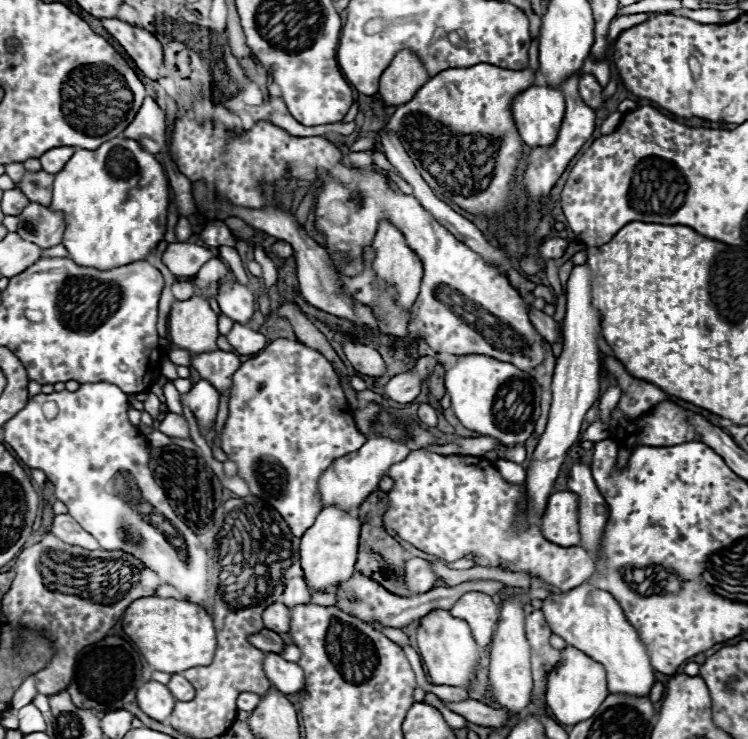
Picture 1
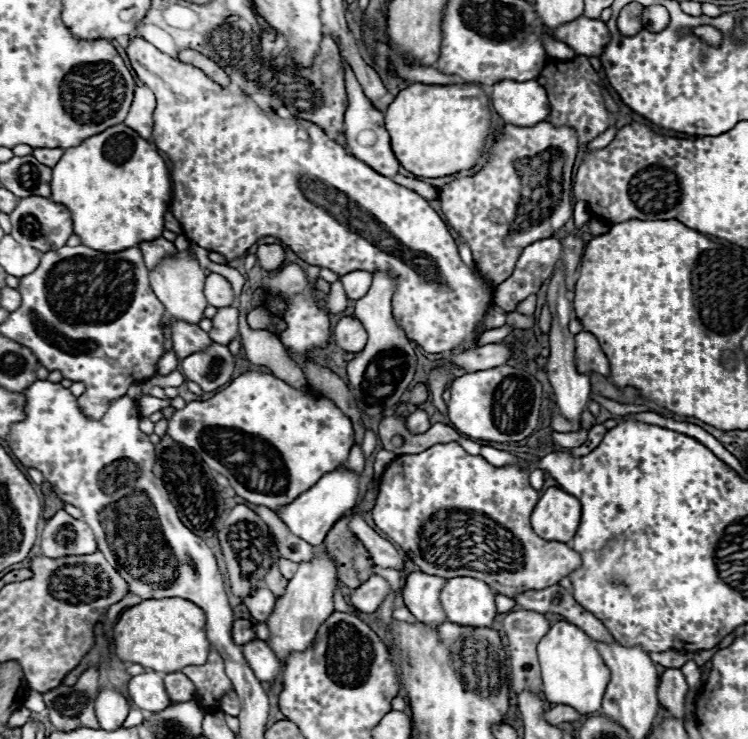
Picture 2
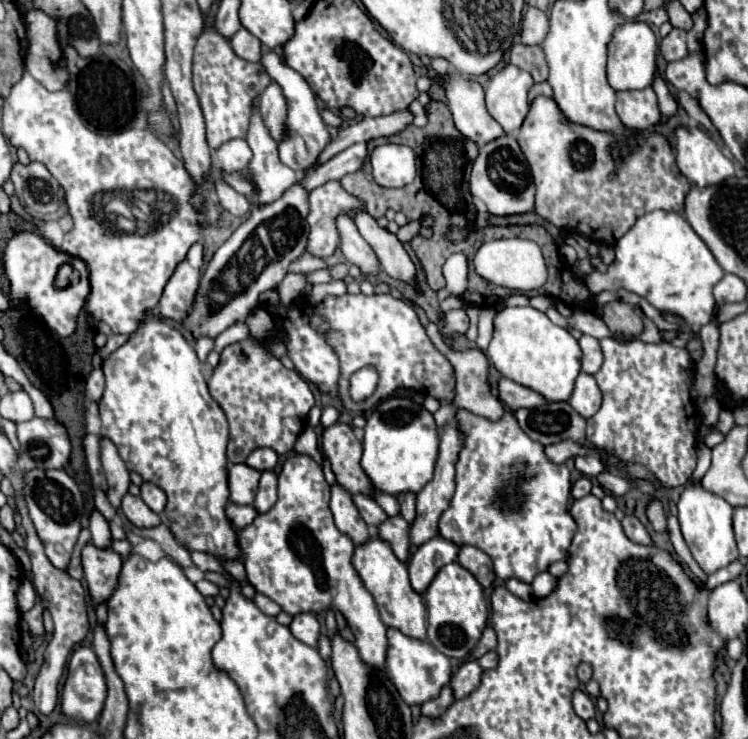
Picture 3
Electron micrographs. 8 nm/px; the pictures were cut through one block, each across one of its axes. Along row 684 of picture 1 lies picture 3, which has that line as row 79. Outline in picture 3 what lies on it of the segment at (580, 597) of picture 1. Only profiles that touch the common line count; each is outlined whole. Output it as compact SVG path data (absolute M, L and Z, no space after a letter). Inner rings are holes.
M646 22L620 24L608 44L608 84L614 90L642 90L654 80L658 40Z

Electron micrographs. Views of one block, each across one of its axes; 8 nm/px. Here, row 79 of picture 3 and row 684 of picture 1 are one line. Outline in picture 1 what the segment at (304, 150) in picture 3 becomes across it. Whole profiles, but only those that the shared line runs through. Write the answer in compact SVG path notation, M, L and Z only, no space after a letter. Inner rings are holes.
M266 654L264 672L272 686L284 694L296 694L304 686L304 672L298 664L284 660L280 654Z

